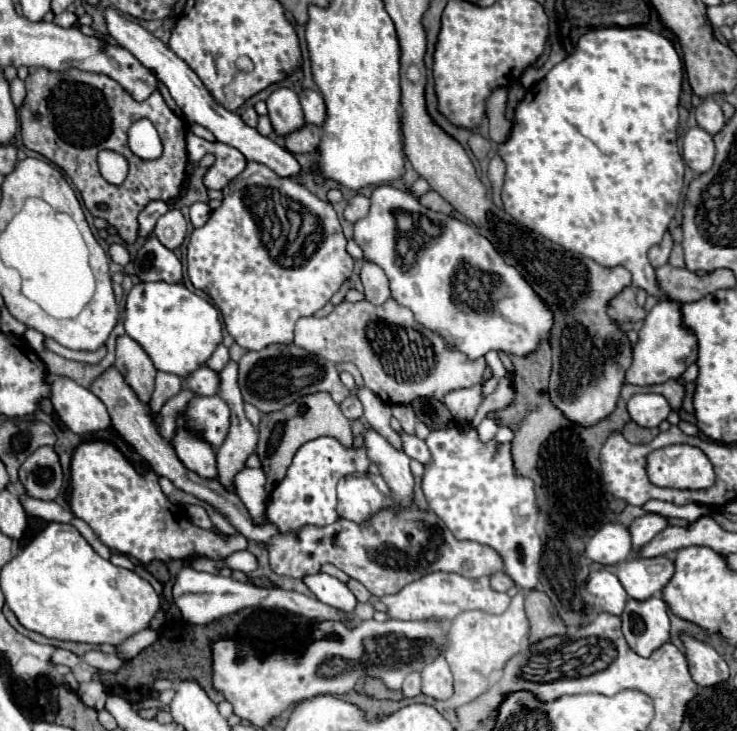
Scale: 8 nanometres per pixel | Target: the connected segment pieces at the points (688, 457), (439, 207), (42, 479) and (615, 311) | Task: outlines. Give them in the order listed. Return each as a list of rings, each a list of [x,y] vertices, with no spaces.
[[[687,443],[651,451],[647,455],[647,475],[653,485],[673,489],[707,489],[715,481],[707,455]]]
[[[429,191],[427,195],[423,195],[419,199],[419,203],[431,211],[437,211],[437,213],[443,213],[443,215],[453,215],[453,207],[435,191]]]
[[[39,447],[35,453],[31,453],[19,469],[19,481],[29,497],[53,501],[63,483],[63,471],[55,449]]]
[[[625,289],[619,293],[611,303],[609,303],[609,315],[619,321],[643,321],[645,319],[645,309],[635,303],[635,293],[633,289]]]

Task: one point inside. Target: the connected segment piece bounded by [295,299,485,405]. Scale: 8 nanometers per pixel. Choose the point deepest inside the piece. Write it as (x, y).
(399, 359)

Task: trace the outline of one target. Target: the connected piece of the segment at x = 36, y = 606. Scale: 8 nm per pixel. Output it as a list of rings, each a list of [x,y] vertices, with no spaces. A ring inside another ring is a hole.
[[[49,523],[45,529],[41,529],[21,549],[21,553],[3,567],[1,589],[9,609],[25,629],[61,641],[117,645],[137,631],[147,629],[149,621],[159,609],[159,597],[149,581],[139,577],[135,571],[117,567],[111,561],[99,557],[85,537],[67,523]]]

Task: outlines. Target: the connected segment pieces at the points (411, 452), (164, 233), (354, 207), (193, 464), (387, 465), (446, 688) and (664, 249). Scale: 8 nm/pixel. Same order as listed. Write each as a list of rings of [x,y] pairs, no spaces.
[[[399,431],[399,437],[401,437],[401,441],[403,441],[403,451],[405,451],[411,459],[421,461],[423,465],[431,461],[429,449],[427,449],[427,445],[425,445],[423,439],[419,439],[417,435],[407,435],[407,433],[403,433],[403,431]]]
[[[171,209],[167,211],[155,225],[155,237],[167,247],[167,249],[177,249],[187,233],[187,223],[181,215],[181,211]]]
[[[355,195],[349,203],[347,203],[347,207],[345,207],[345,219],[349,221],[349,223],[355,223],[355,221],[359,221],[361,217],[365,217],[367,213],[369,213],[369,205],[371,205],[371,201],[369,201],[369,197],[363,197],[363,195]]]
[[[179,415],[179,419],[177,419],[177,435],[173,439],[173,447],[187,469],[191,469],[193,473],[197,473],[205,479],[217,477],[217,463],[215,463],[213,447],[207,445],[203,439],[191,435],[185,429],[183,415]]]
[[[363,421],[363,447],[367,449],[369,459],[379,467],[383,479],[391,491],[399,497],[403,507],[413,505],[413,475],[409,471],[409,457],[395,449],[383,435],[379,435],[369,423]]]
[[[445,657],[433,659],[421,671],[423,687],[421,691],[433,699],[449,699],[453,695],[453,677]]]
[[[665,233],[663,239],[661,239],[661,243],[653,245],[651,251],[649,251],[649,261],[651,261],[651,265],[653,265],[655,269],[661,267],[661,265],[665,265],[665,263],[669,261],[671,249],[673,249],[673,239],[671,239],[669,233]]]

